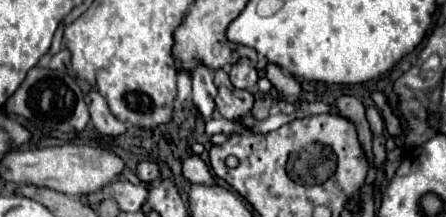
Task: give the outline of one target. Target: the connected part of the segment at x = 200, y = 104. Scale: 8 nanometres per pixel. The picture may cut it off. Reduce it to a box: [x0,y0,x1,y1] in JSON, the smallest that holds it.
[192,66,216,120]

